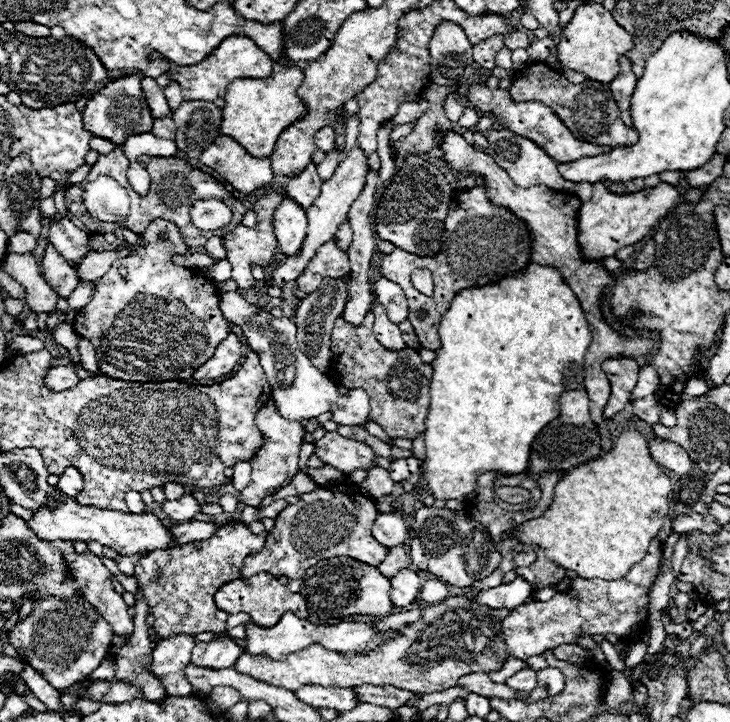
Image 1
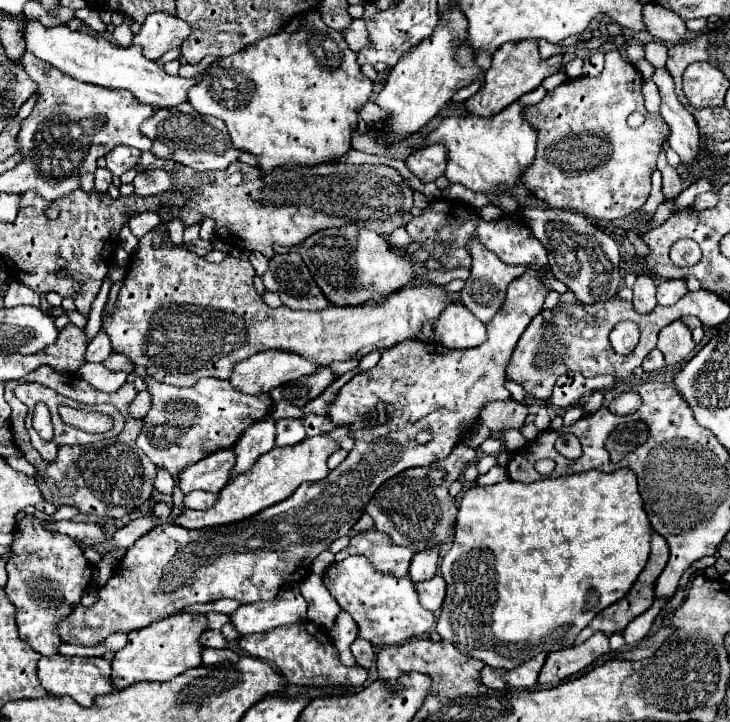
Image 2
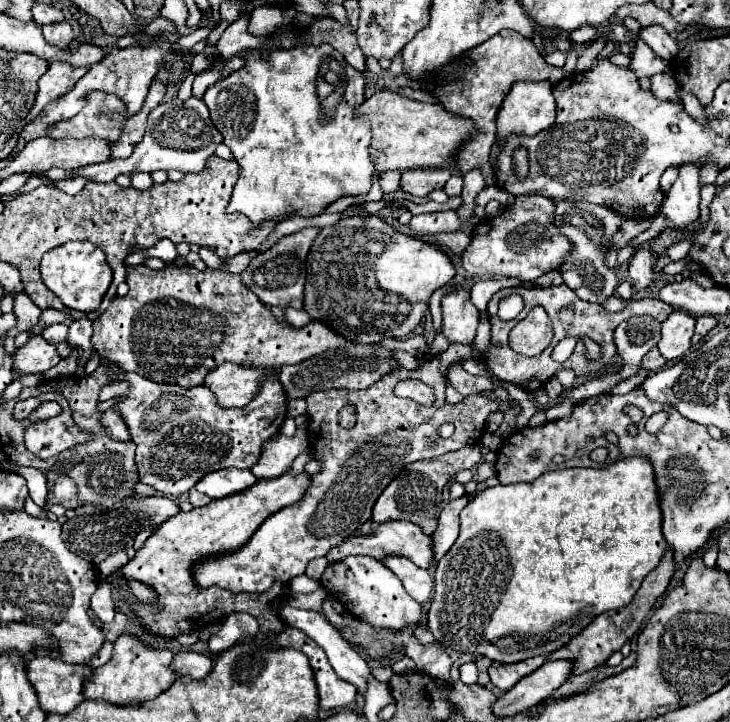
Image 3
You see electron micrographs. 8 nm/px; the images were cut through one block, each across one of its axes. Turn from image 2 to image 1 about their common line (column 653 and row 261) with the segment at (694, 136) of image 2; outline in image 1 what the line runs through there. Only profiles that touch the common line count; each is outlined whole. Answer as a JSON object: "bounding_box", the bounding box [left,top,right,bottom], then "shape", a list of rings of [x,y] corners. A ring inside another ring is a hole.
{"bounding_box":[50,220,88,262],"shape":[[[54,220],[50,226],[50,244],[64,260],[80,262],[88,254],[88,234],[70,220]]]}

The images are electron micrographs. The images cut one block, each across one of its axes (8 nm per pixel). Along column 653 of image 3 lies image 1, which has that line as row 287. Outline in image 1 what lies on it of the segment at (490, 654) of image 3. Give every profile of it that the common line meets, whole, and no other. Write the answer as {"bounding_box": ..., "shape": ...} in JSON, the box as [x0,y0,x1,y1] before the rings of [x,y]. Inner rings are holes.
{"bounding_box":[424,262,592,500],"shape":[[[530,262],[524,270],[504,276],[498,282],[486,284],[486,286],[472,286],[466,290],[460,290],[458,296],[454,296],[452,306],[448,314],[442,316],[440,328],[440,350],[436,350],[436,358],[432,362],[432,382],[430,382],[430,408],[428,408],[428,420],[426,420],[426,460],[424,460],[424,480],[428,490],[440,500],[464,500],[470,492],[476,490],[476,478],[484,472],[508,472],[508,474],[518,474],[526,470],[528,466],[528,450],[534,438],[538,436],[538,430],[558,418],[560,414],[560,404],[558,398],[566,390],[578,390],[582,380],[584,380],[584,356],[592,340],[592,330],[588,326],[586,316],[582,314],[582,306],[576,298],[576,294],[570,290],[570,286],[564,282],[562,274],[554,266],[540,266],[536,262]]]}

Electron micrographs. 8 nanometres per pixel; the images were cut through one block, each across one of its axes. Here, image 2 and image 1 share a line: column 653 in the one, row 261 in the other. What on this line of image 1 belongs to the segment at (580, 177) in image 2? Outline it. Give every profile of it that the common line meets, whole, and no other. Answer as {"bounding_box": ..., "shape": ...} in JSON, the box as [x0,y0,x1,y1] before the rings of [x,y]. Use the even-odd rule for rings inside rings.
{"bounding_box":[72,220,230,382],"shape":[[[154,220],[142,234],[144,246],[126,244],[132,250],[130,256],[112,264],[110,272],[94,282],[92,300],[76,314],[72,328],[82,338],[96,346],[98,368],[104,376],[114,380],[132,382],[166,382],[166,380],[190,380],[192,374],[214,356],[218,344],[228,336],[230,324],[222,316],[218,306],[218,290],[214,280],[194,272],[190,266],[176,266],[172,256],[190,256],[190,246],[184,242],[180,228],[166,220]],[[168,232],[168,240],[160,240],[158,234]]]}

